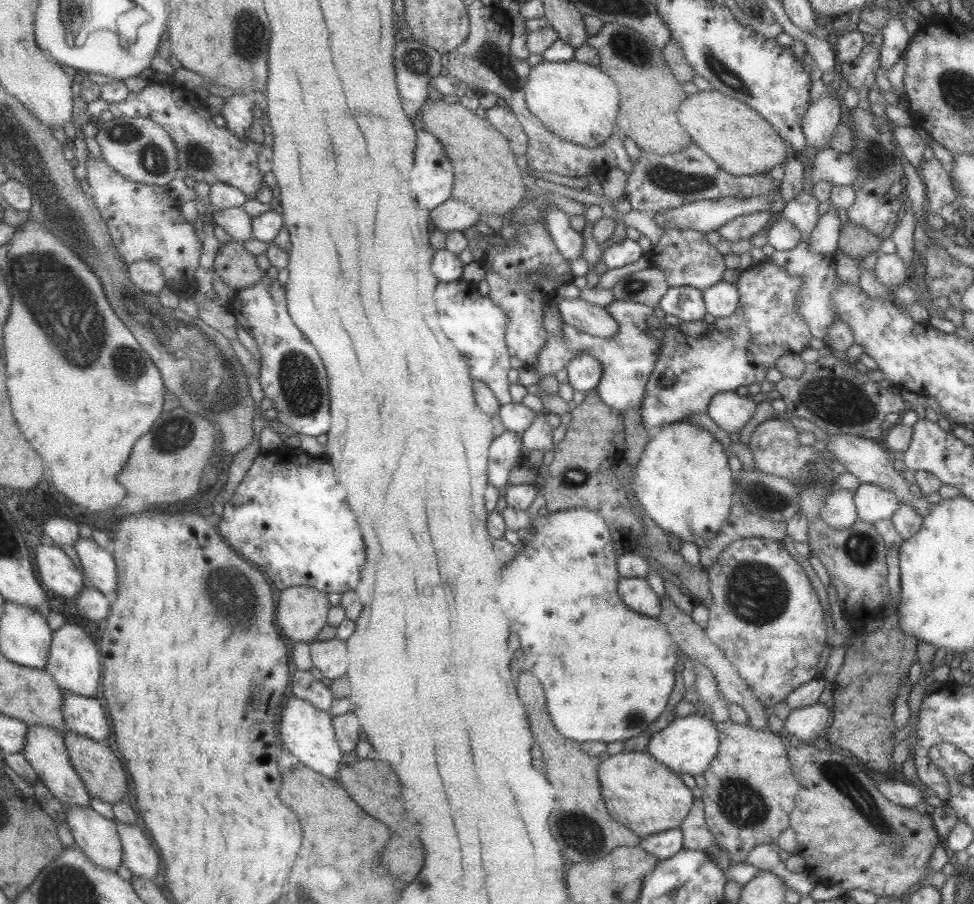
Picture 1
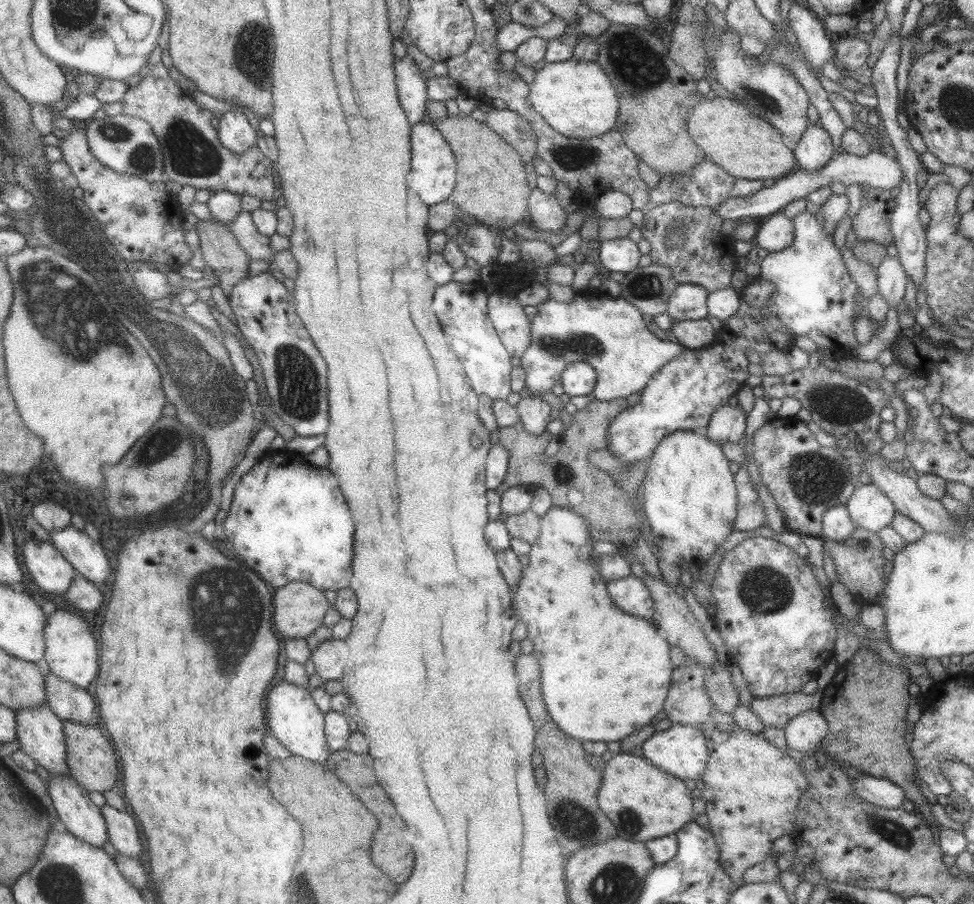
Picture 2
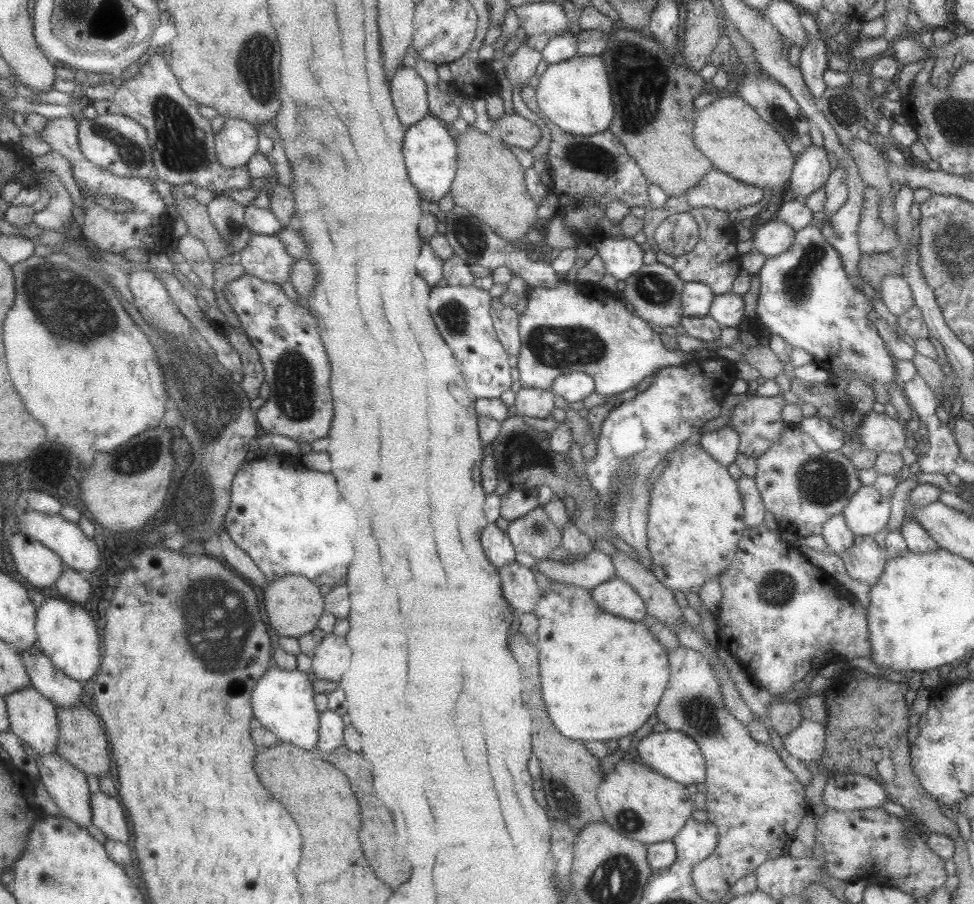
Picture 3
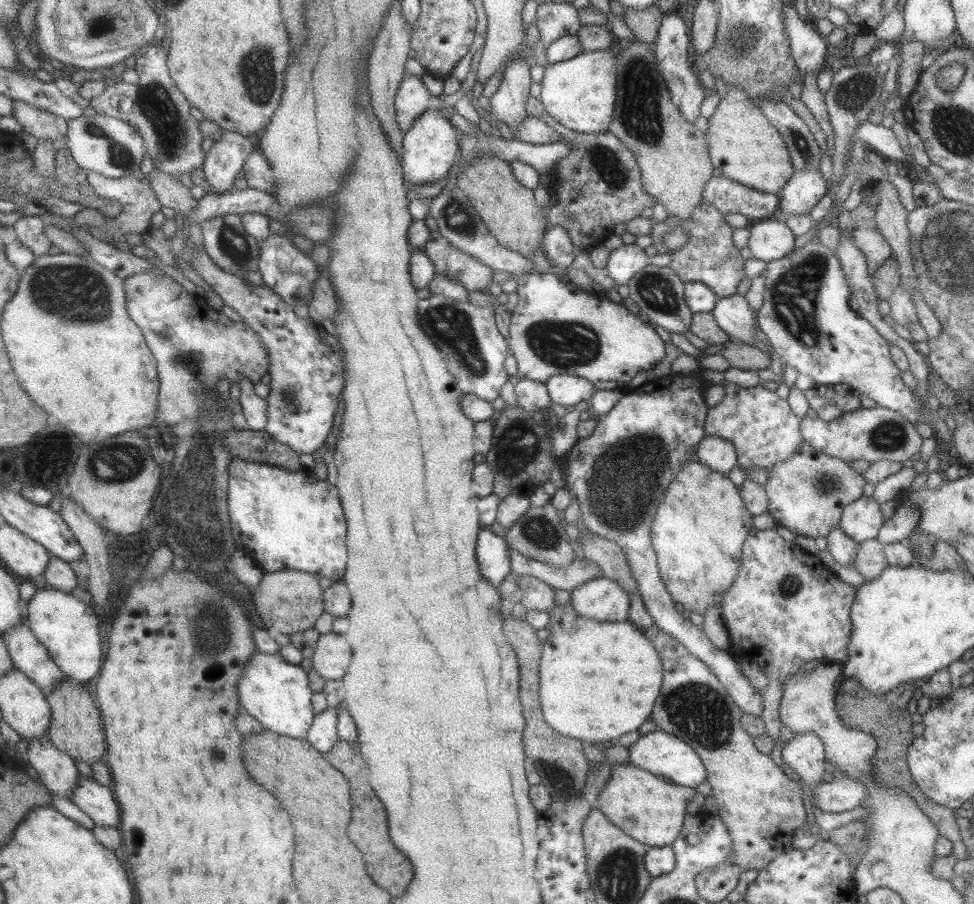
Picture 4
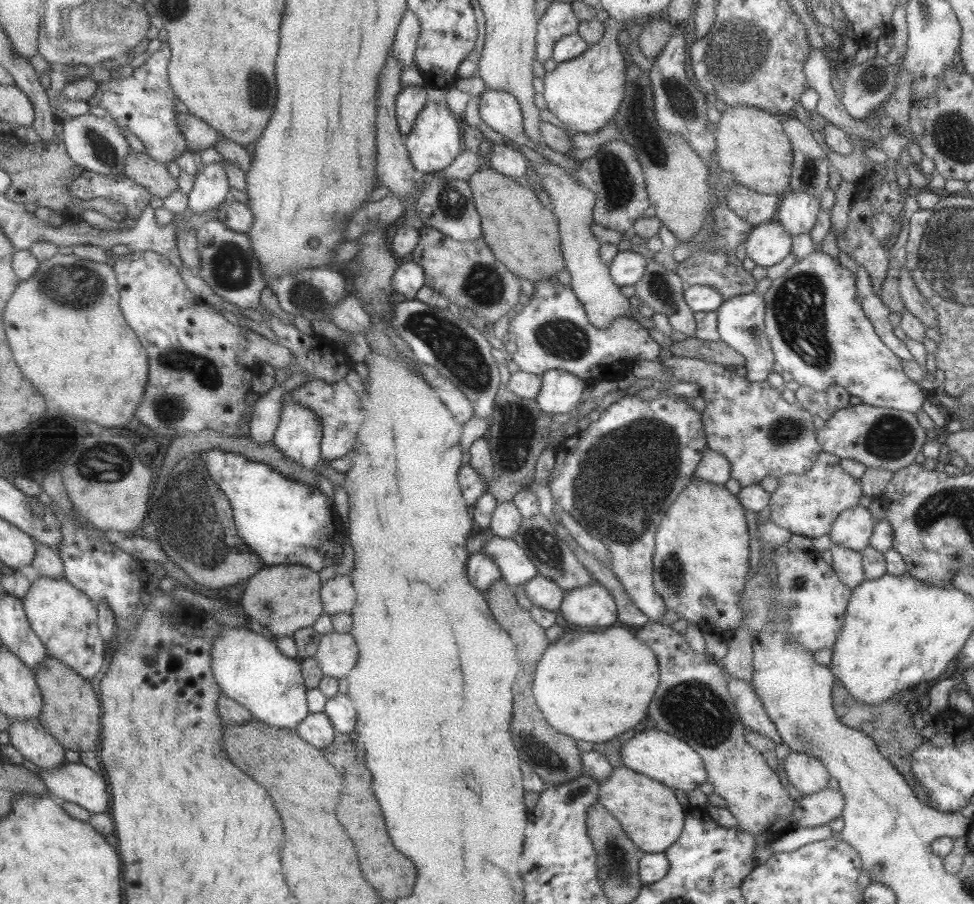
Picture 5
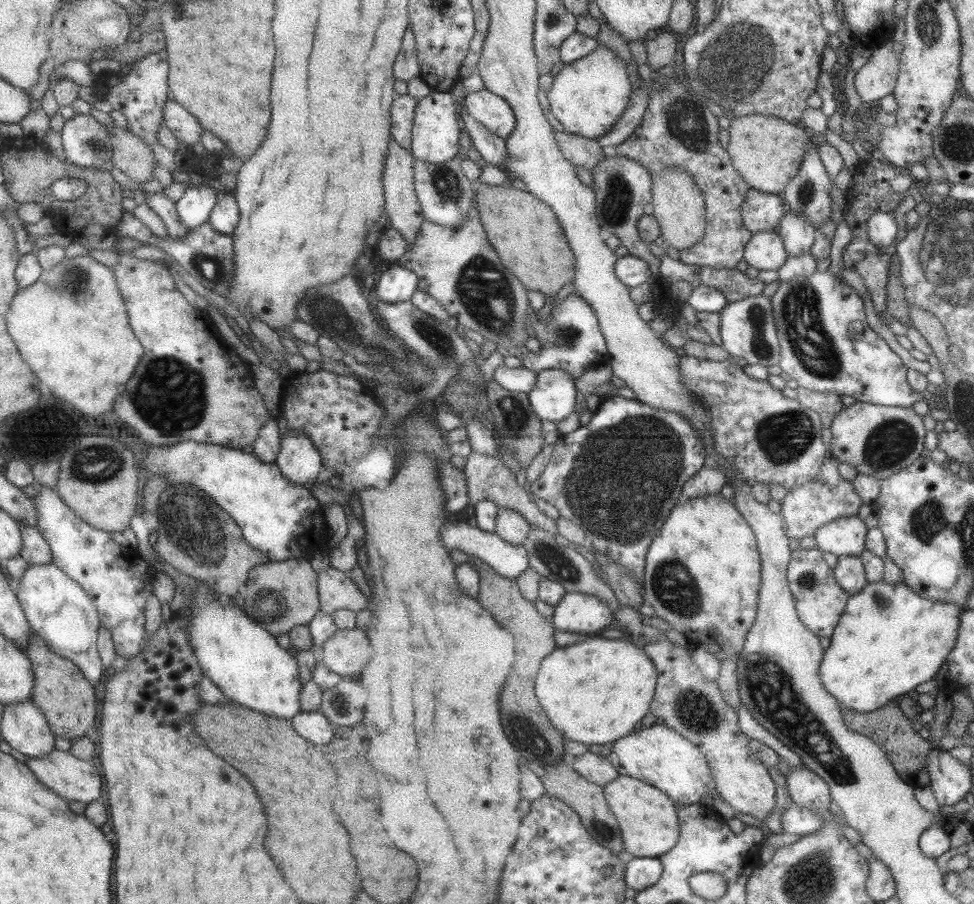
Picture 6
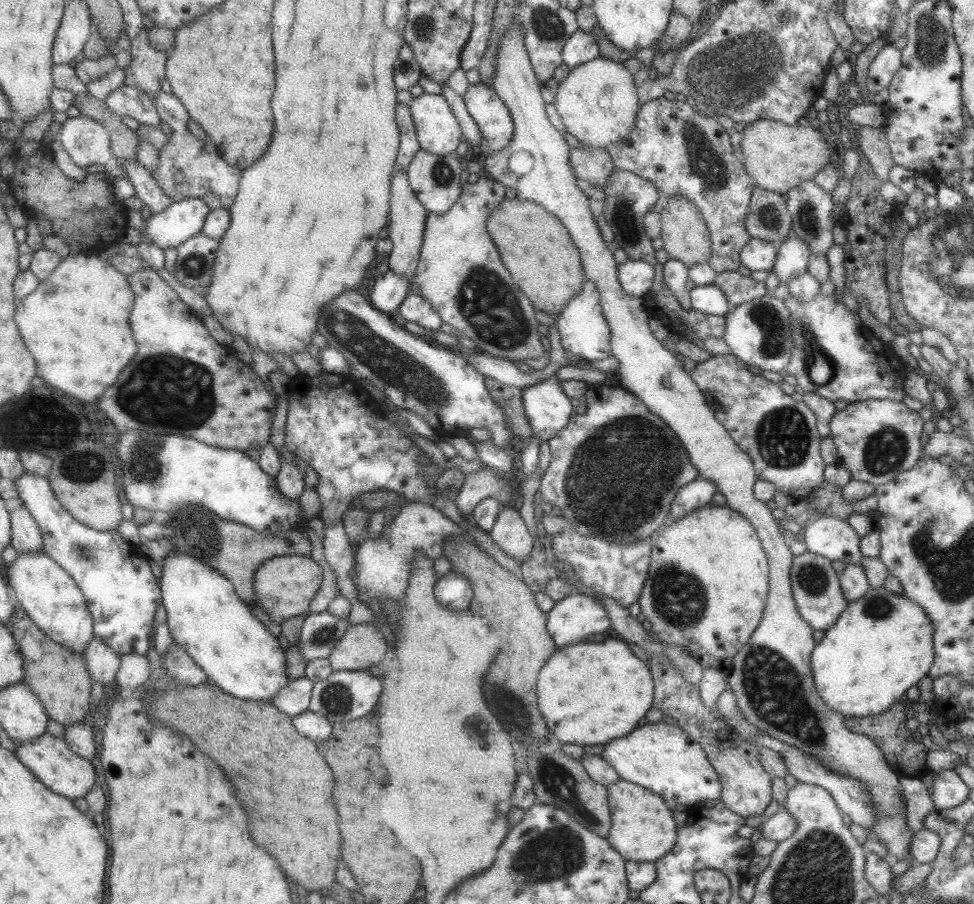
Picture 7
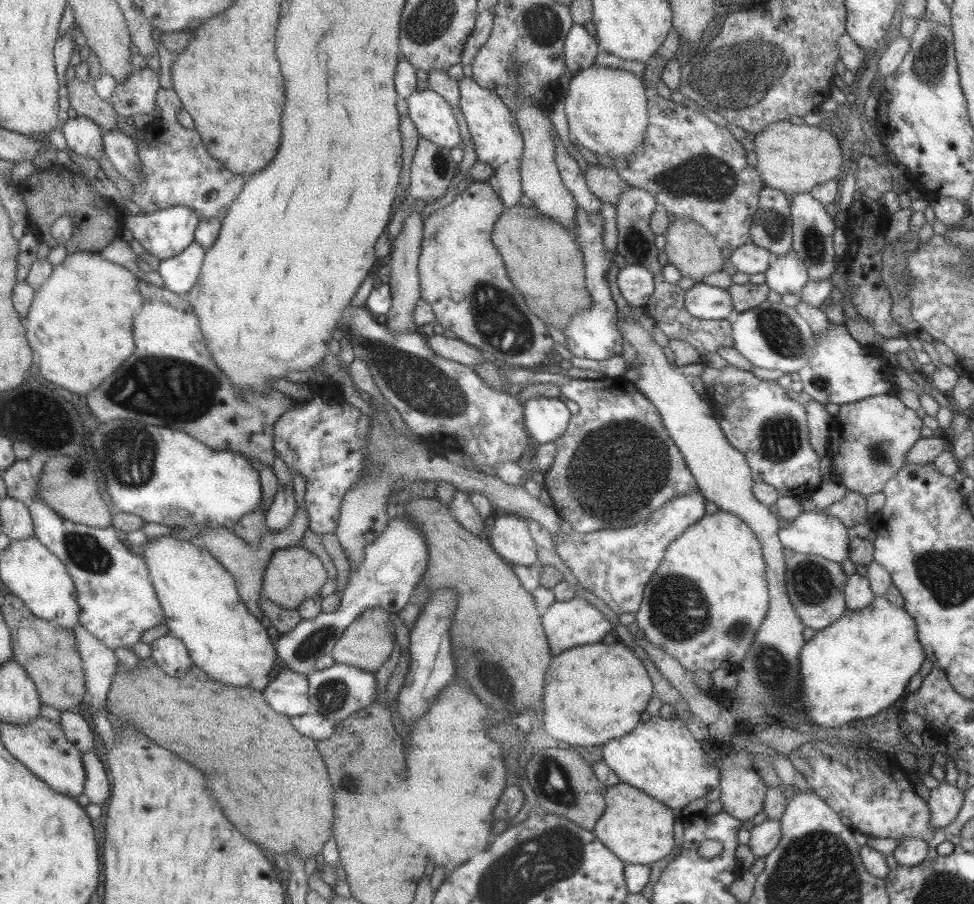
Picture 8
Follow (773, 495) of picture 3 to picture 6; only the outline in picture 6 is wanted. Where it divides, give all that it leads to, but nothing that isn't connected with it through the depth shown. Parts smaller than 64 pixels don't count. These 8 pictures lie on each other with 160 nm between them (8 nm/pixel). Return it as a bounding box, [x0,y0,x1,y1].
[780,455,862,539]

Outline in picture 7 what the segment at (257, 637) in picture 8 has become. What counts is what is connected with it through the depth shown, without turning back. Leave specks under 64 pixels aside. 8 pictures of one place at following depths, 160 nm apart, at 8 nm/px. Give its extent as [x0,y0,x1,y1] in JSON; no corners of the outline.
[158,548,288,702]

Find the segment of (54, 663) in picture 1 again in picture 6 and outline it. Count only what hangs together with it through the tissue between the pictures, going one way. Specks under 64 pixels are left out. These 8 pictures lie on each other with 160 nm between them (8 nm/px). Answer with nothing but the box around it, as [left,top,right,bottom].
[15,563,104,686]

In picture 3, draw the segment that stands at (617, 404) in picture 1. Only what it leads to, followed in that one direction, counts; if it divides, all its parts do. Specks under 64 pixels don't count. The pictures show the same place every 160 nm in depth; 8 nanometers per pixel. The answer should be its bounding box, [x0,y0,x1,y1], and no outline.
[516,279,693,395]

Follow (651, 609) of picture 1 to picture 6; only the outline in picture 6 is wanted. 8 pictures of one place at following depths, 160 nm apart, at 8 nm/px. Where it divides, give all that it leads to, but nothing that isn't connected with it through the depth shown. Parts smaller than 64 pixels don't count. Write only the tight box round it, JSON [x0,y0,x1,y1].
[552,592,615,632]

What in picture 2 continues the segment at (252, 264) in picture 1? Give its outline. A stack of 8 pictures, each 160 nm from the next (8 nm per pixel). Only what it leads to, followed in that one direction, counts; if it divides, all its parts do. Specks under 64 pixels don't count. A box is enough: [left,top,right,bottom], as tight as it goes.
[196,219,251,297]

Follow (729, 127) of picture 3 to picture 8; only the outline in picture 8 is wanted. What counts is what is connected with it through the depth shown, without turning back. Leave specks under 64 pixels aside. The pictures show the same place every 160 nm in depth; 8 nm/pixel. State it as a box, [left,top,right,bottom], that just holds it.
[753,121,842,197]

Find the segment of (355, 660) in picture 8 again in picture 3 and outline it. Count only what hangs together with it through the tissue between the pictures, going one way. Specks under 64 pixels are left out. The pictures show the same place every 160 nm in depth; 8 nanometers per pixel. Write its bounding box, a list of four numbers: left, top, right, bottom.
[310,633,351,683]

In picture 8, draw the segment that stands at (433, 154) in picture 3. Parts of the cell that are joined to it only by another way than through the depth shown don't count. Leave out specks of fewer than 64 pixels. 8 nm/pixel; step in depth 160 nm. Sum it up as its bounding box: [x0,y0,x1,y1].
[406,89,461,148]

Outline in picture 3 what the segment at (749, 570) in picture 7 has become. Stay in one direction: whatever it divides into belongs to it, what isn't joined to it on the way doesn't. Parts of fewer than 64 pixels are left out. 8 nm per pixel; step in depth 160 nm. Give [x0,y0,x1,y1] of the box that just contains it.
[646,440,746,594]

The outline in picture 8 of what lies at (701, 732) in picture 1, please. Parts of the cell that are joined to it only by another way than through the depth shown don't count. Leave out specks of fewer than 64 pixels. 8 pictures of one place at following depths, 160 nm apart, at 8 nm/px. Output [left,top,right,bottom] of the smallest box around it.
[601,716,720,811]

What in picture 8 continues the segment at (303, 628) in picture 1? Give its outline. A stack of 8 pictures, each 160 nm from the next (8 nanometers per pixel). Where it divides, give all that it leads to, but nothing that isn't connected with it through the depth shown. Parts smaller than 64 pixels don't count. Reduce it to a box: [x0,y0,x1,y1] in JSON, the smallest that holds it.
[261,544,327,609]

